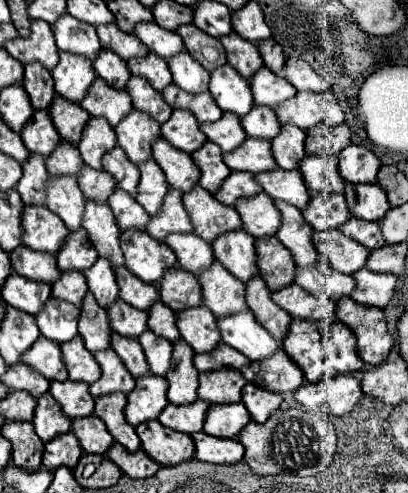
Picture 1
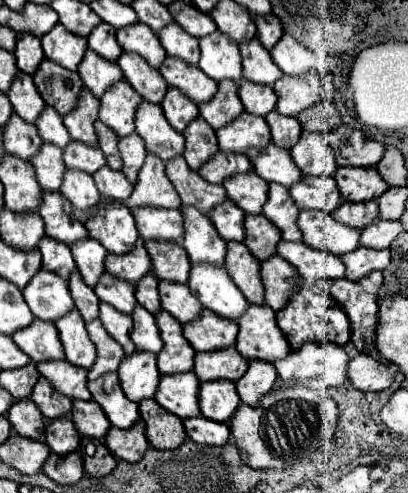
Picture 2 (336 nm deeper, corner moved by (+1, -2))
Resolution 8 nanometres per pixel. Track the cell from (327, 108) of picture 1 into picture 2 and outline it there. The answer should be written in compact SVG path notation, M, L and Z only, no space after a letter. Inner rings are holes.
M316 70L304 76L282 76L272 84L278 104L276 110L284 116L298 116L304 108L316 104L320 100L320 76Z

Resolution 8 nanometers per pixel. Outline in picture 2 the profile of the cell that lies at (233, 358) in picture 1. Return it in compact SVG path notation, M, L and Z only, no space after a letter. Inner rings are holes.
M206 308L194 322L184 324L184 336L196 352L208 352L208 350L234 346L236 334L238 334L236 322L220 318Z

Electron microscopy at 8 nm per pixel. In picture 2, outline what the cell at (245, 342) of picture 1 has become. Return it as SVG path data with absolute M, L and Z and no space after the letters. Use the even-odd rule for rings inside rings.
M208 262L192 266L188 286L194 294L198 294L198 300L204 308L212 310L222 318L238 320L248 306L248 300L228 278L224 266L214 266Z

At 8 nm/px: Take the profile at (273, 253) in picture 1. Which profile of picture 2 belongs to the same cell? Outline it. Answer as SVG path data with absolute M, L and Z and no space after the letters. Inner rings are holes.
M246 214L244 232L246 232L244 244L258 260L266 260L272 254L276 254L276 246L282 236L278 226L274 226L264 214L258 214L258 216Z

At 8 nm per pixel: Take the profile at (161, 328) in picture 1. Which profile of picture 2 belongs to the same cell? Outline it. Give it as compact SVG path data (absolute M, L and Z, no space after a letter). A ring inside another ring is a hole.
M148 272L140 282L136 284L136 300L142 304L148 312L156 314L160 310L160 294L158 294L158 278Z

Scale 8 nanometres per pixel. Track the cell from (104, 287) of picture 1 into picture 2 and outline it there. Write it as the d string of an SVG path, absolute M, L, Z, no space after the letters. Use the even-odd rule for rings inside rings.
M92 238L74 242L70 246L70 250L72 250L76 268L80 270L84 282L88 286L96 286L100 274L104 272L104 258L108 252L102 248L102 244L98 240L92 240Z

